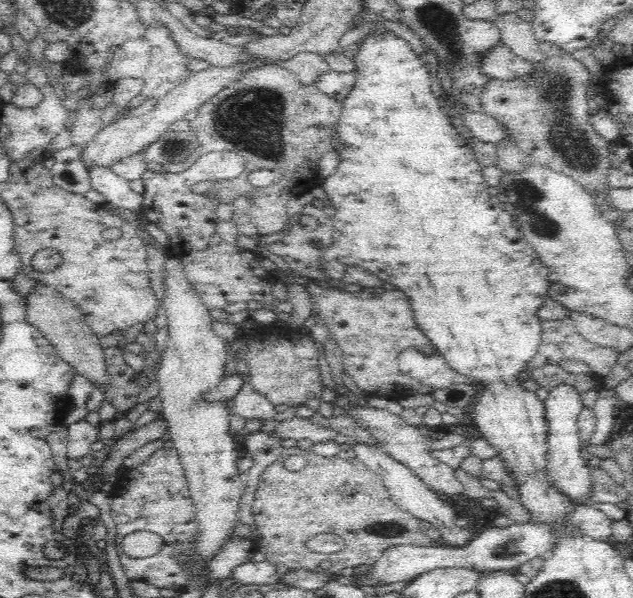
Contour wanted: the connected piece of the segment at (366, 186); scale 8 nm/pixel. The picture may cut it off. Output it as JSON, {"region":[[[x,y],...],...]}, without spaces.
{"region":[[[384,29],[373,30],[372,33],[364,36],[357,47],[357,54],[353,58],[355,66],[356,80],[351,92],[342,101],[342,115],[336,124],[338,137],[344,142],[344,149],[337,150],[342,161],[333,176],[327,177],[323,188],[327,193],[327,202],[330,206],[329,213],[333,219],[335,227],[333,244],[323,251],[322,264],[323,271],[331,278],[341,278],[343,270],[351,264],[364,268],[367,272],[378,276],[384,282],[394,284],[397,289],[402,290],[409,300],[411,308],[415,310],[415,322],[425,332],[425,336],[437,346],[439,354],[444,358],[445,363],[451,369],[460,375],[466,376],[472,383],[481,384],[481,394],[471,410],[471,418],[475,422],[474,431],[487,440],[497,451],[497,455],[503,459],[505,469],[508,475],[516,483],[516,489],[519,492],[517,500],[531,512],[530,522],[553,522],[557,518],[567,516],[575,502],[568,496],[563,495],[555,488],[551,487],[551,481],[547,481],[546,453],[547,453],[547,426],[545,421],[544,404],[533,392],[527,392],[523,389],[523,368],[530,363],[530,360],[537,354],[542,338],[542,321],[537,316],[541,305],[548,299],[548,291],[551,290],[548,279],[548,270],[539,260],[533,247],[523,238],[523,234],[513,226],[514,217],[503,210],[501,202],[486,185],[485,178],[481,171],[482,167],[474,155],[472,147],[465,143],[461,135],[457,133],[441,109],[444,102],[435,97],[431,90],[431,84],[436,79],[426,68],[423,57],[418,56],[409,44],[409,41],[403,39],[392,32]]]}

